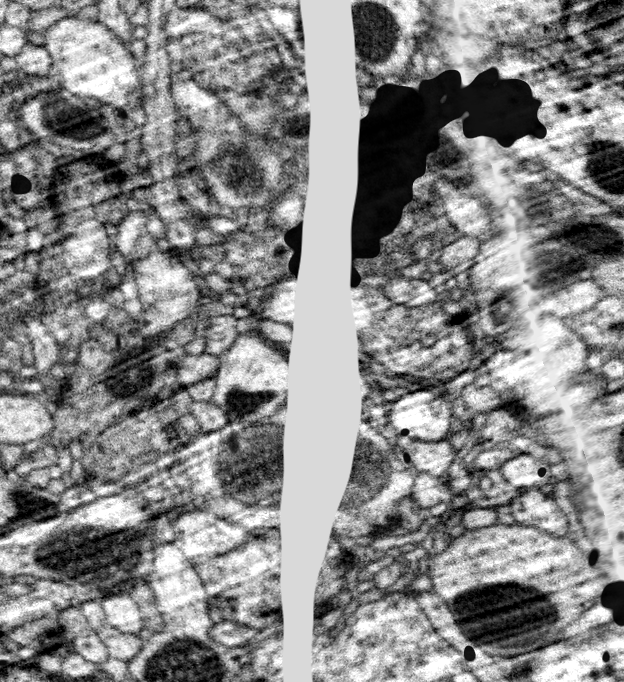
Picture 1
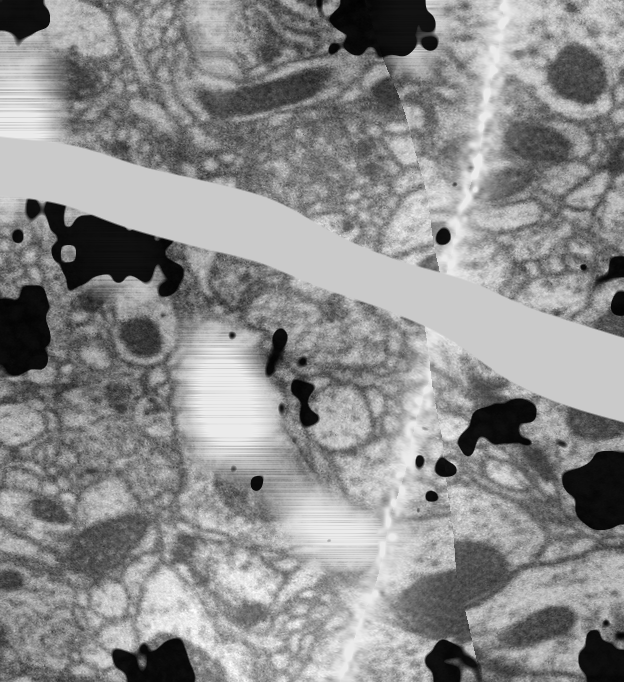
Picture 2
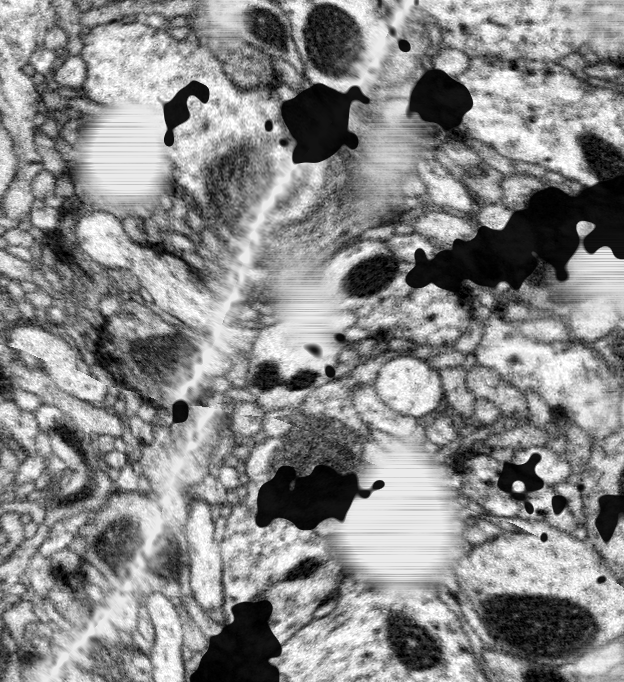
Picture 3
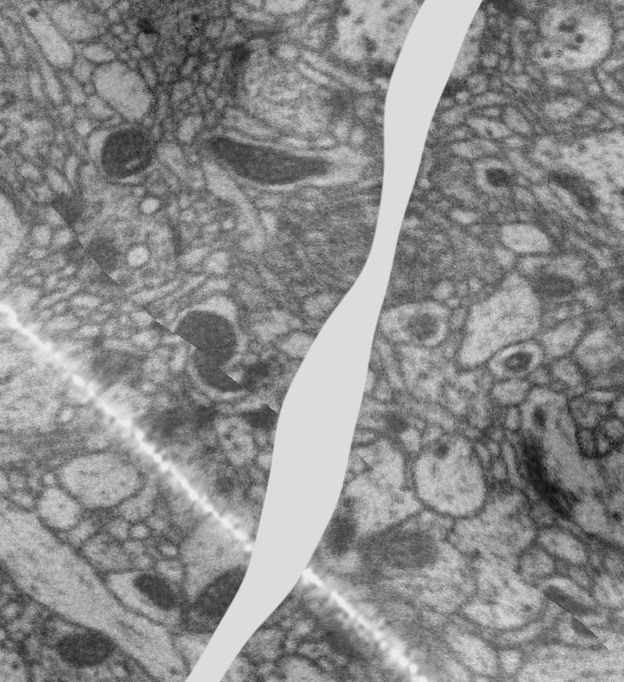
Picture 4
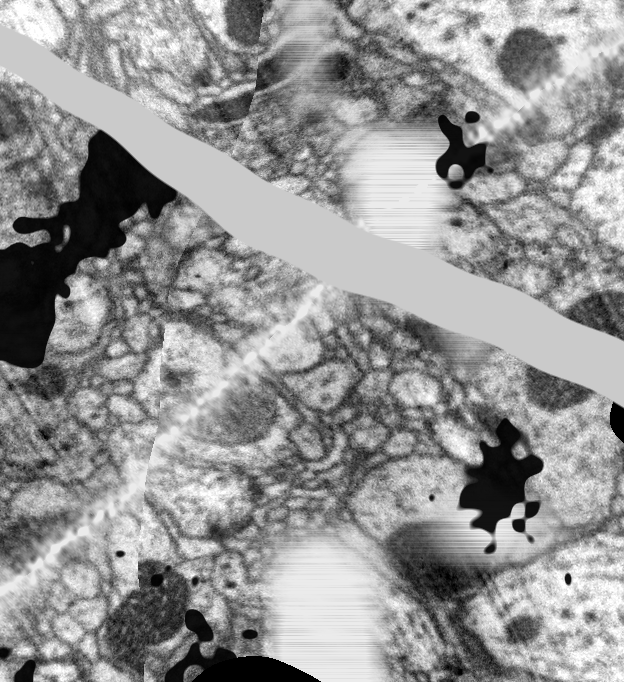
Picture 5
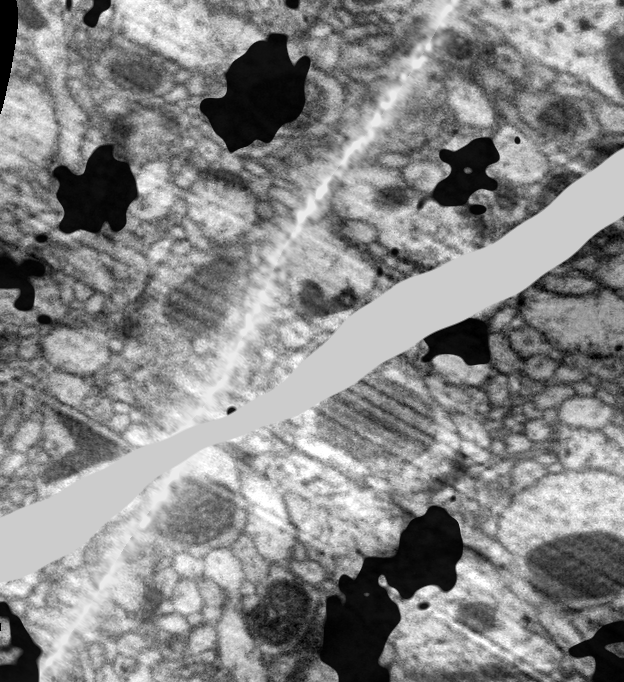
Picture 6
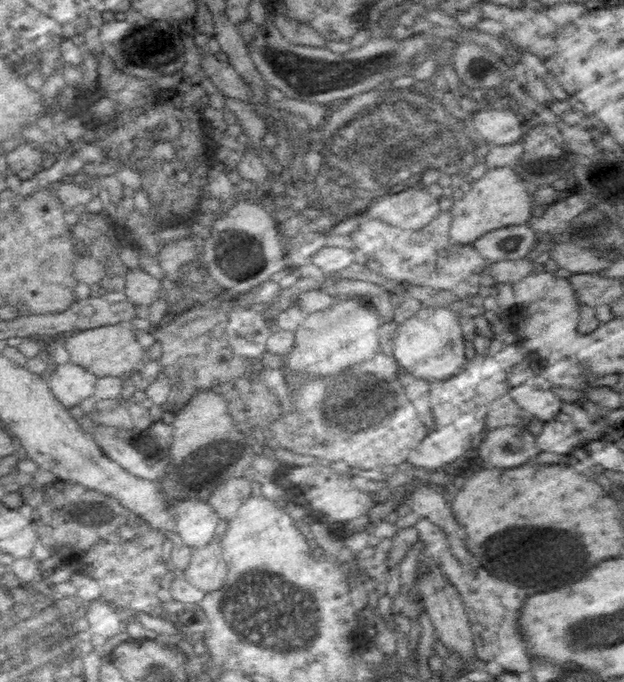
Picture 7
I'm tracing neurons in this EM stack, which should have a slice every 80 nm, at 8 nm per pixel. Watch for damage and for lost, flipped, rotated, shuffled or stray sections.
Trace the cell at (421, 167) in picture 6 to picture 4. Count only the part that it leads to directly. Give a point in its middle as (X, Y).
(426, 322)

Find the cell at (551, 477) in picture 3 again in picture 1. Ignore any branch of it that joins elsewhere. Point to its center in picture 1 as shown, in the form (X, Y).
(523, 471)

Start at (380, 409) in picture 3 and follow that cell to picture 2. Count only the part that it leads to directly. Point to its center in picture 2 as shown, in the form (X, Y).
(370, 473)

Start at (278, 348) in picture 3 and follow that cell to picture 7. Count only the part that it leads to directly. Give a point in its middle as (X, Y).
(328, 342)

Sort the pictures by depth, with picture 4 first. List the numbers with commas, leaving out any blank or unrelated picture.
4, 7, 2, 5, 1, 6, 3

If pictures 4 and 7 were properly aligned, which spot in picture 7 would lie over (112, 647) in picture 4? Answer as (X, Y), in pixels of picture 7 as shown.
(116, 511)

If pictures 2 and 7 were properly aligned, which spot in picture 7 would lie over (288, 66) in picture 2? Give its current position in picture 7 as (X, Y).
(376, 38)

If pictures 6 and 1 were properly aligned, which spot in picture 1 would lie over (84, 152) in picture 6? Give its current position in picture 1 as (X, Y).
(21, 199)

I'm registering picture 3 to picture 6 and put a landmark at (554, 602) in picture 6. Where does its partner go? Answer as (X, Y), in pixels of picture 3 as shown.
(500, 653)

